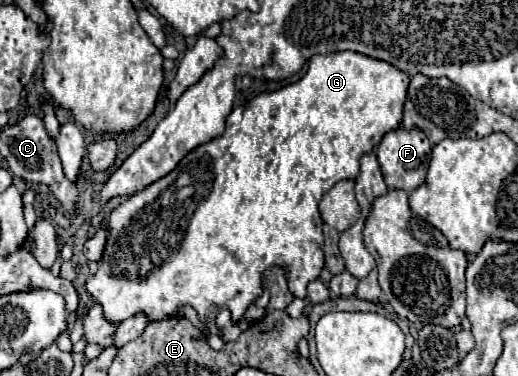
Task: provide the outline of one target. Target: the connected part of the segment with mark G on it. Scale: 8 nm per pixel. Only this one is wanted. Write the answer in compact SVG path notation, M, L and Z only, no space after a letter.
M344 50L344 52L334 52L334 54L314 54L310 58L308 72L298 82L288 84L274 92L258 94L250 102L236 106L230 112L230 116L226 118L226 130L222 136L194 148L190 154L186 154L180 160L180 164L172 172L168 172L154 184L146 186L144 190L136 192L134 196L130 196L122 206L118 206L108 216L108 248L104 250L100 270L86 282L88 292L94 296L94 300L98 304L102 304L108 320L122 322L140 310L144 310L150 320L164 320L170 314L178 314L178 306L192 304L194 310L198 312L198 316L208 324L208 330L212 334L220 334L220 330L214 326L214 316L220 310L228 308L232 312L232 318L240 320L242 314L246 312L246 308L262 294L262 272L270 266L284 266L288 270L290 292L298 298L306 298L308 282L316 280L324 266L324 252L322 252L322 224L324 222L318 212L318 200L338 180L354 180L360 172L358 170L360 158L364 154L370 154L374 150L374 144L378 144L386 132L400 128L408 84L410 84L410 76L406 72L398 70L396 66L392 66L384 60L376 60L372 56L360 54L360 52Z

